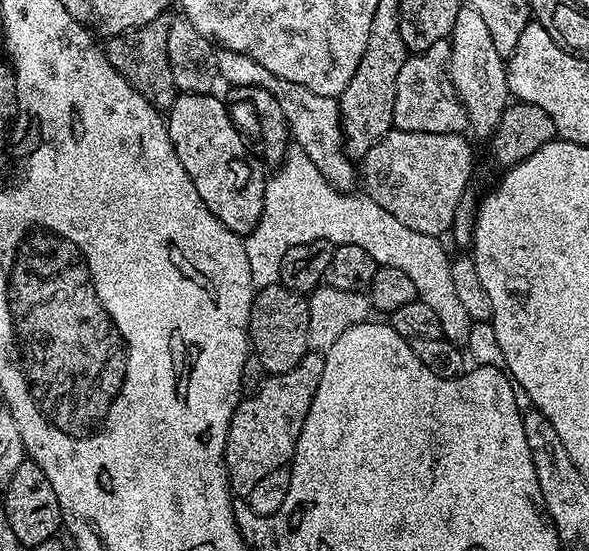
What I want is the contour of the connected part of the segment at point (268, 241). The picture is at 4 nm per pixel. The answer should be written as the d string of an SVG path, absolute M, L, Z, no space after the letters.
M290 144L276 169L277 174L274 177L272 174L265 183L263 215L252 233L244 238L251 279L257 289L280 282L283 255L296 245L330 241L335 247L363 247L376 265L395 267L412 280L418 298L439 315L441 335L446 341L458 347L467 345L474 320L455 291L451 254L441 246L441 237L411 231L411 227L399 223L391 211L383 211L367 195L356 197L356 192L336 189L295 144Z

